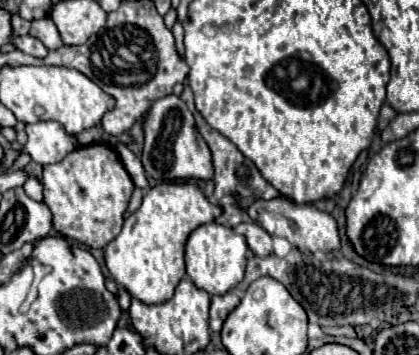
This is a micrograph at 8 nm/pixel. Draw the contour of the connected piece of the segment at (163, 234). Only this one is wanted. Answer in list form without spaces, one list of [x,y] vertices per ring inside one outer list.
[[[162,182],[146,192],[142,206],[124,220],[122,232],[104,248],[104,258],[114,280],[142,304],[154,306],[172,298],[176,284],[186,276],[184,244],[192,230],[214,222],[222,208],[210,204],[204,192],[188,182]]]

